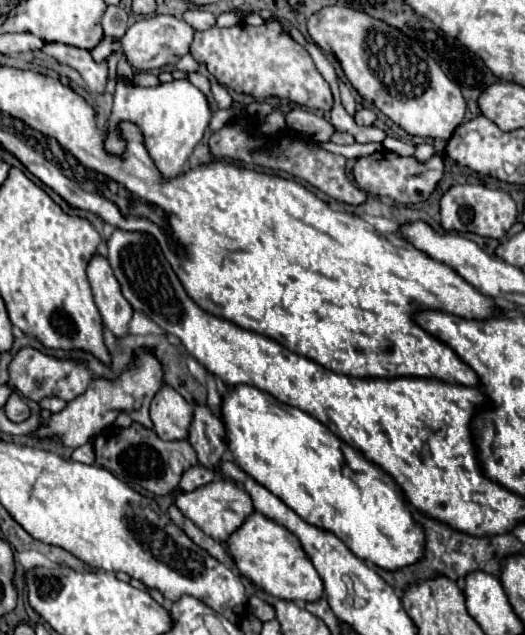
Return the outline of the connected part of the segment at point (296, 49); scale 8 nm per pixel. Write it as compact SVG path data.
M266 19L260 27L240 25L238 37L234 37L234 27L212 27L202 33L198 31L194 35L190 55L200 65L206 65L208 73L212 73L220 85L230 87L236 93L252 95L254 99L280 97L308 109L332 109L334 99L330 85L316 69L308 51L282 27L280 19Z

